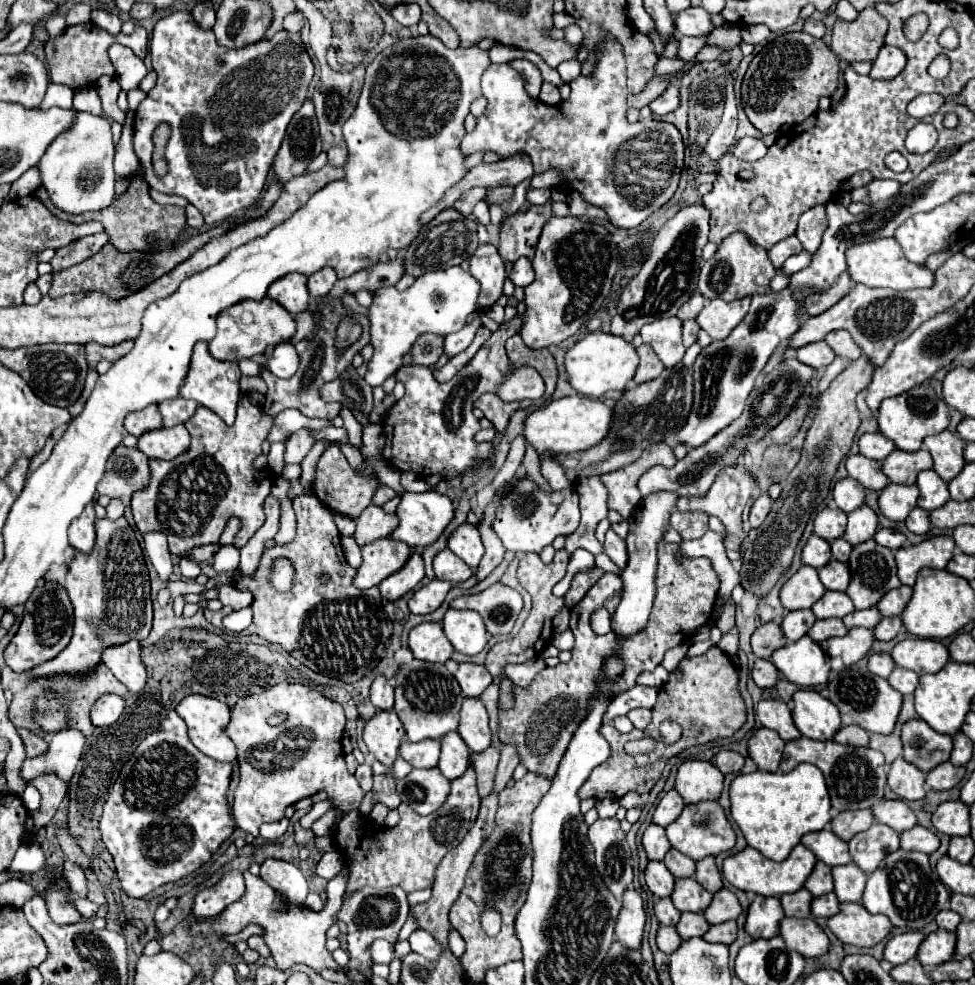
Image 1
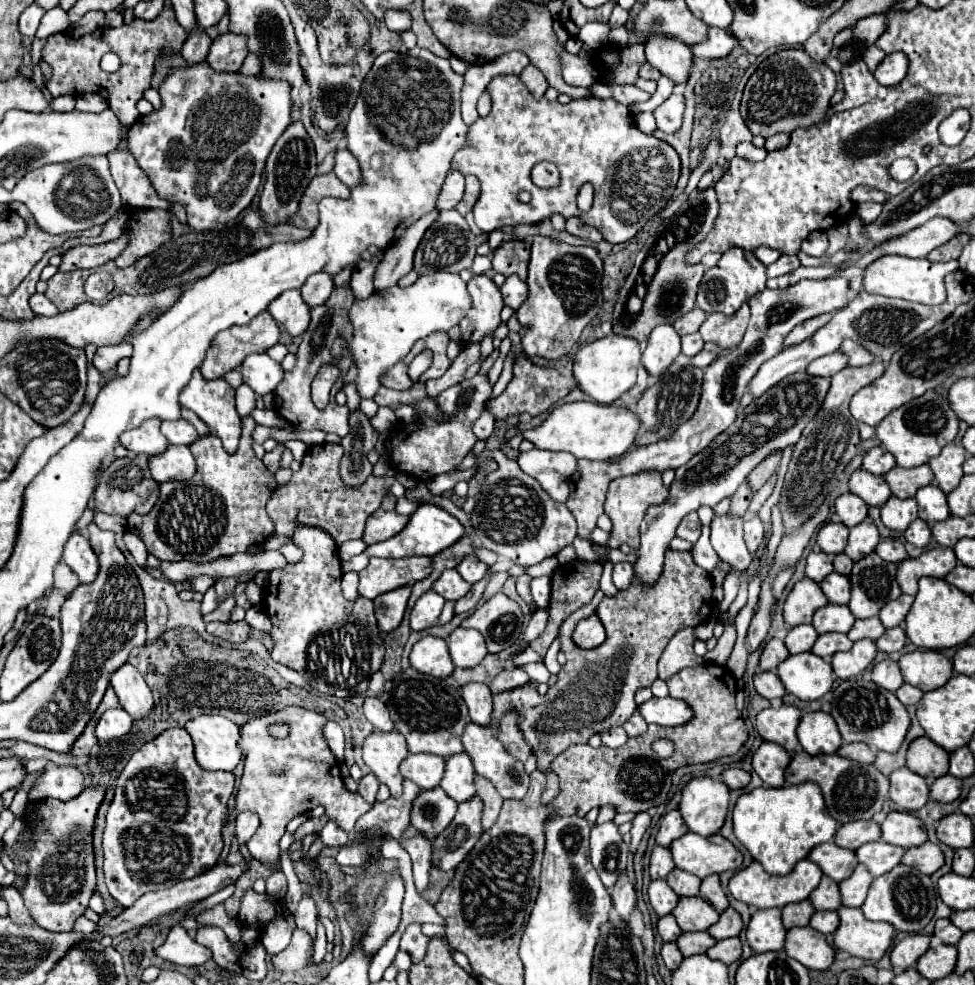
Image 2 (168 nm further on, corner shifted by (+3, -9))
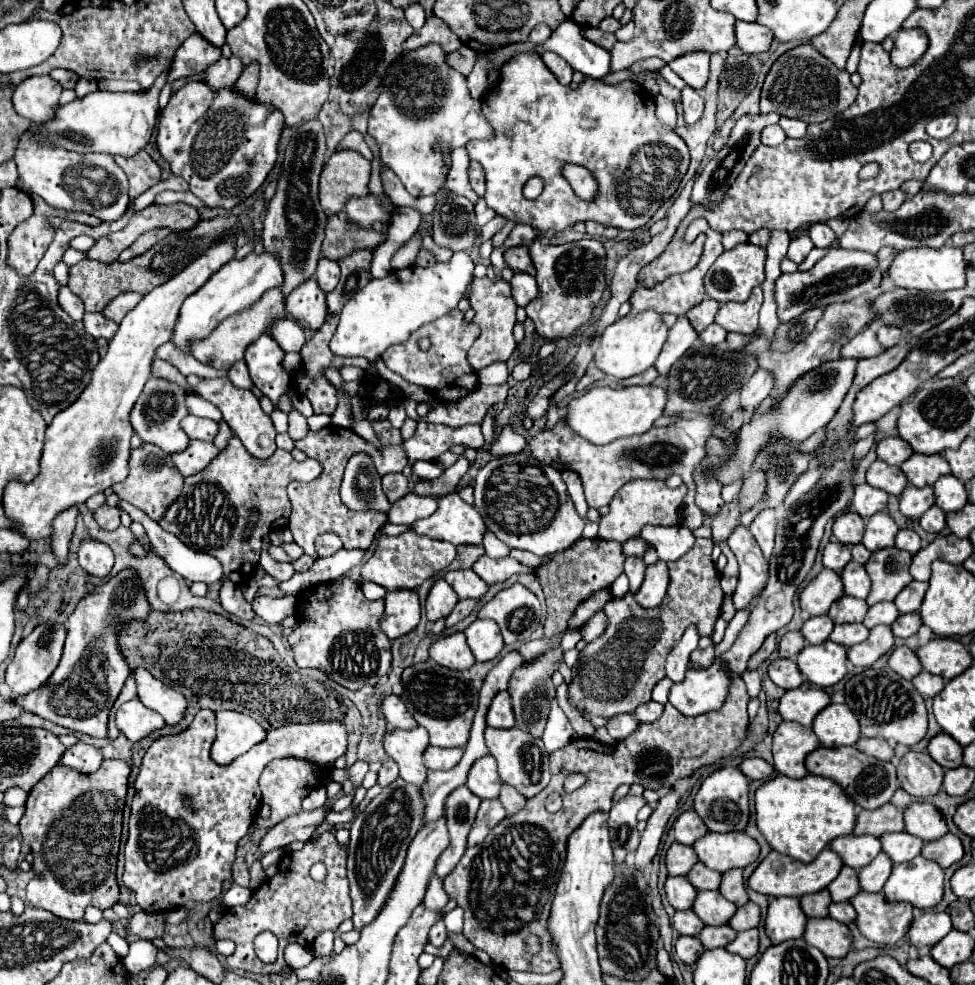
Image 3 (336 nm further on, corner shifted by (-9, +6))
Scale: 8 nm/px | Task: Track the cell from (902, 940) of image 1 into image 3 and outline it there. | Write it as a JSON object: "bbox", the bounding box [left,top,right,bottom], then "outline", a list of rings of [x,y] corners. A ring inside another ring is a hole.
{"bbox":[908,912,952,948],"outline":[[[922,912],[918,918],[912,920],[908,938],[914,948],[934,946],[952,930],[950,916],[946,912]]]}

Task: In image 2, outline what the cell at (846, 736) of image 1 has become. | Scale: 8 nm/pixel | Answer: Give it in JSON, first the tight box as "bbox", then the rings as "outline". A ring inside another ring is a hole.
{"bbox":[838,743,876,763],"outline":[[[848,743],[848,745],[842,745],[838,749],[838,755],[846,757],[846,759],[854,759],[858,763],[874,763],[876,759],[876,753],[864,745],[864,743]]]}

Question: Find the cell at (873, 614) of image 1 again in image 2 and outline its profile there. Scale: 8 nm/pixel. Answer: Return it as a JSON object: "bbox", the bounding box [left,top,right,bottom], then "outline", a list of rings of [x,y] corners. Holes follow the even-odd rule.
{"bbox":[848,617,886,641],"outline":[[[870,617],[866,621],[856,621],[854,627],[850,629],[848,637],[852,641],[860,641],[860,639],[872,639],[872,641],[876,641],[880,635],[884,635],[884,631],[886,629],[884,629],[882,621],[878,617]]]}

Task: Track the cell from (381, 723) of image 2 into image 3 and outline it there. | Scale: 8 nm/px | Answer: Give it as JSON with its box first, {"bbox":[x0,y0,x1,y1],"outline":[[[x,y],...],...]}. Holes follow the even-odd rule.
{"bbox":[382,694,418,730],"outline":[[[388,694],[382,698],[382,710],[384,710],[388,724],[394,728],[410,730],[410,728],[418,726],[416,720],[410,716],[410,712],[406,710],[406,706],[402,704],[402,700],[396,694]]]}

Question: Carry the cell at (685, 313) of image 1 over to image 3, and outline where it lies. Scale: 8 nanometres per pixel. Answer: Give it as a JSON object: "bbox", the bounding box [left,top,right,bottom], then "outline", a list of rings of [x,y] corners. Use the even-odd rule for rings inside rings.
{"bbox":[686,298,720,332],"outline":[[[706,298],[706,300],[702,300],[698,306],[690,308],[690,310],[686,312],[686,318],[688,318],[690,324],[696,328],[696,332],[702,332],[702,328],[710,326],[710,324],[715,321],[716,312],[718,312],[719,308],[720,304],[718,304],[716,300]]]}

